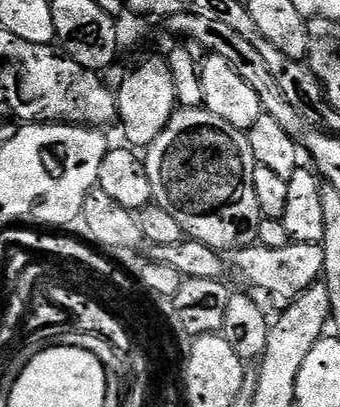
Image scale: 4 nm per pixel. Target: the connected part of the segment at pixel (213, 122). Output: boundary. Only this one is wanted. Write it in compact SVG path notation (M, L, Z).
M203 106L199 108L178 107L167 122L167 126L147 145L144 153L147 178L151 178L153 198L167 214L172 214L179 222L182 233L188 239L198 240L222 254L231 254L238 248L250 248L257 243L259 222L263 219L259 201L255 196L255 170L258 166L251 150L248 135L242 129L223 122Z

